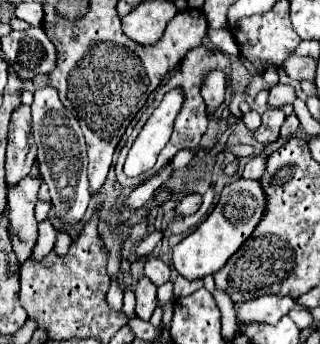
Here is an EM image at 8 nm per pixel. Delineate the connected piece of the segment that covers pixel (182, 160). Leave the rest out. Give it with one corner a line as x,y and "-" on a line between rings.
186,149
181,150
175,155
170,165
174,171
182,169
190,163
191,158
193,159
193,157
194,154
192,151

